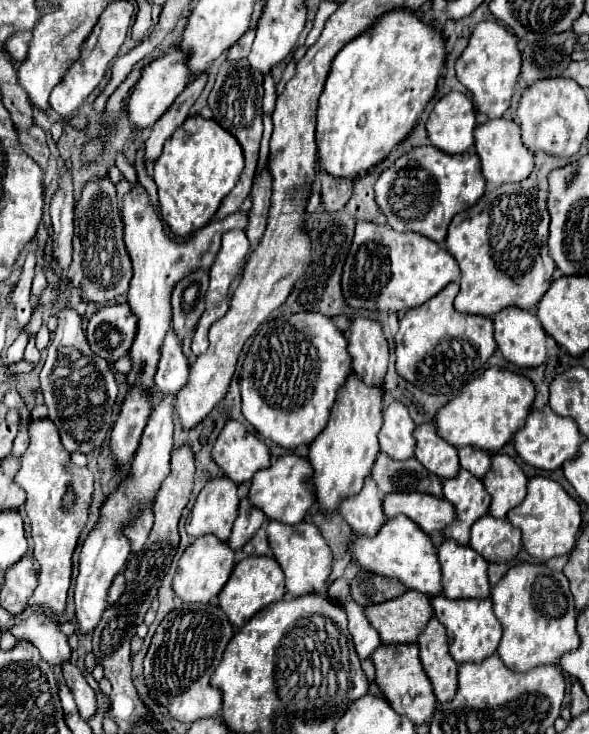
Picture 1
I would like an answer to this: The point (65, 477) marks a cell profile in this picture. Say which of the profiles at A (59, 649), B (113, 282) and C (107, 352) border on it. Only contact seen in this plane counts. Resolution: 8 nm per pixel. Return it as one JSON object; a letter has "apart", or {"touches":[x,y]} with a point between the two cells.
{"A":{"touches":[51,613]},"B":"apart","C":"apart"}

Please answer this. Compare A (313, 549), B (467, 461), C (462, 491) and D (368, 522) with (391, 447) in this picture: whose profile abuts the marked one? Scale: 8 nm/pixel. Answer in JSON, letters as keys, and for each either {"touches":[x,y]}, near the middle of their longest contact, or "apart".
{"A":"apart","B":"apart","C":"apart","D":"apart"}

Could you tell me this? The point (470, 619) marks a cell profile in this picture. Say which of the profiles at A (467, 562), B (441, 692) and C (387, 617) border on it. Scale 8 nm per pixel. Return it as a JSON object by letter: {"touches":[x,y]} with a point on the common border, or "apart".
{"A":{"touches":[464,597]},"B":{"touches":[447,638]},"C":{"touches":[432,606]}}

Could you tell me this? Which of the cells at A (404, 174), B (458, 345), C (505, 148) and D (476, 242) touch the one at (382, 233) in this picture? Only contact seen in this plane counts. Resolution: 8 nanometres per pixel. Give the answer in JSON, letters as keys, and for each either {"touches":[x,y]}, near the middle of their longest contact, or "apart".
{"A":{"touches":[416,233]},"B":{"touches":[429,297]},"C":"apart","D":{"touches":[454,259]}}

